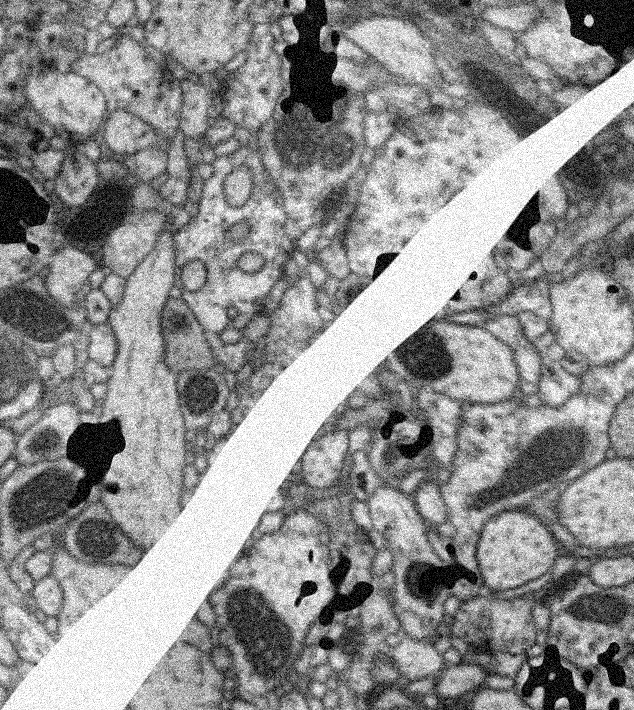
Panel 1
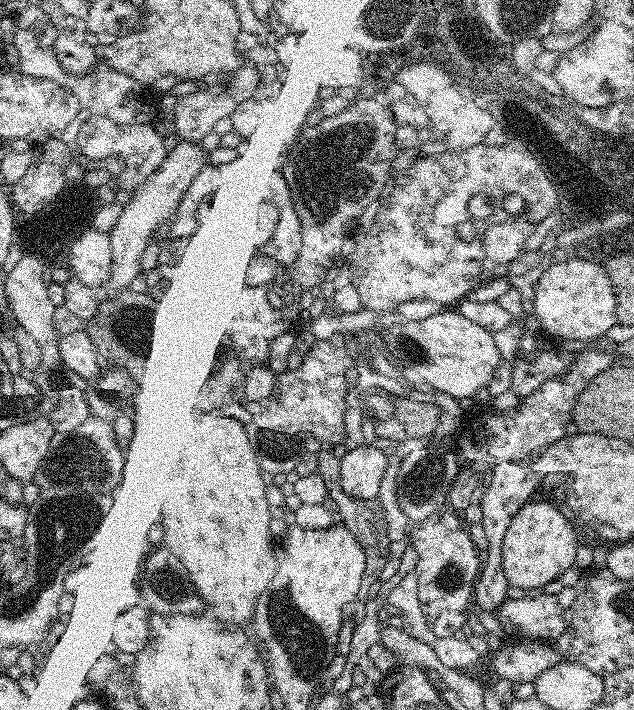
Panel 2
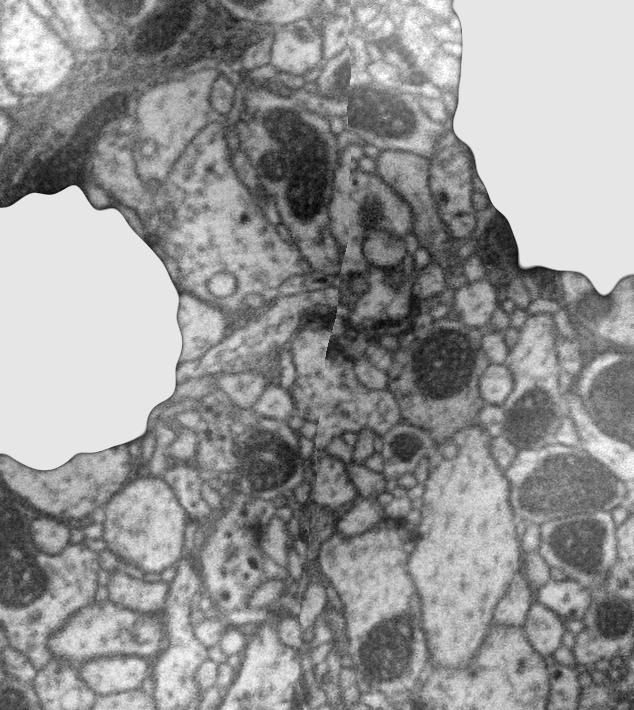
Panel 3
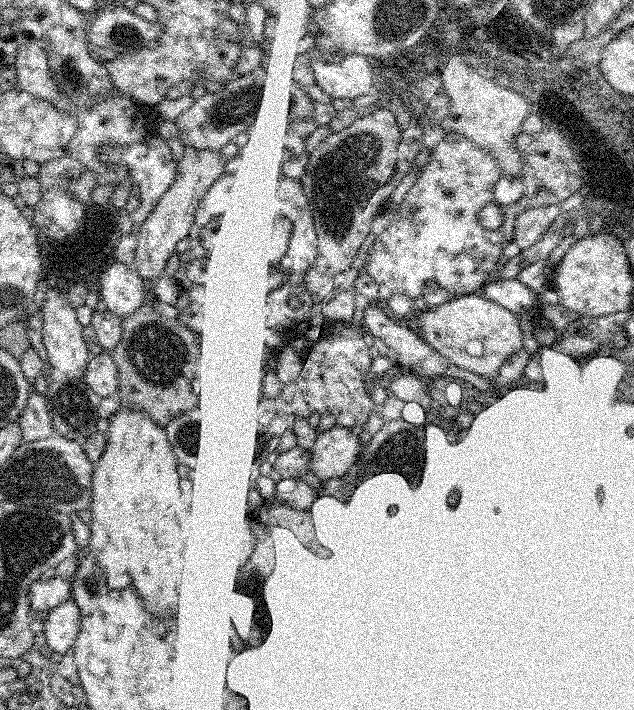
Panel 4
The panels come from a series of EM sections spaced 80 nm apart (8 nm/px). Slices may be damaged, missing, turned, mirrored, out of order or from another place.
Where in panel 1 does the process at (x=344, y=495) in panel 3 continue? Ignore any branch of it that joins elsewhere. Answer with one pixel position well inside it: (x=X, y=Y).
(x=322, y=461)

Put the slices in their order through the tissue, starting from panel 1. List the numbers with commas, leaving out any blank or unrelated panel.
1, 2, 4, 3

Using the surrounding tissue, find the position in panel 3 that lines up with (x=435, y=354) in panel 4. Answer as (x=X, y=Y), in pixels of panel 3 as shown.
(x=222, y=349)

